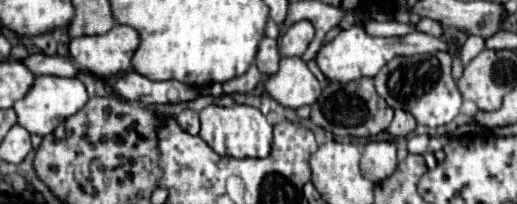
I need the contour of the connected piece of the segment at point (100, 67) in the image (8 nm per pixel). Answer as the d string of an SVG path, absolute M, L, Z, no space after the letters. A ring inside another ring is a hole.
M114 25L104 35L76 37L70 41L70 55L82 67L96 75L122 75L132 69L130 59L138 49L138 33L128 25Z

